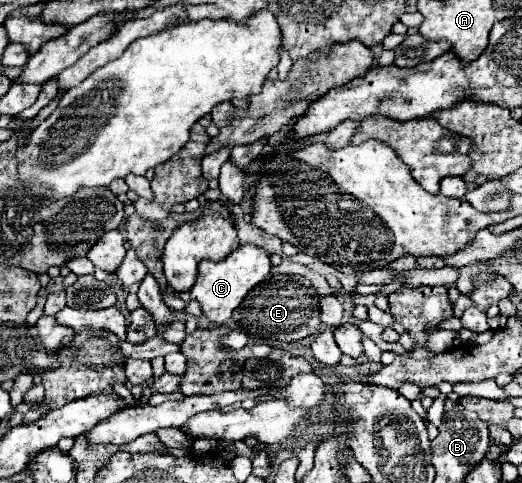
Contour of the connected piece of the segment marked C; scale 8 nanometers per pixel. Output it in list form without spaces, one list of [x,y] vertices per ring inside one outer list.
[[[250,244],[240,246],[232,254],[226,256],[222,262],[202,260],[198,266],[198,280],[190,290],[190,298],[196,300],[204,312],[204,316],[214,324],[226,324],[232,312],[240,306],[244,296],[260,284],[270,274],[270,258],[268,252]]]

